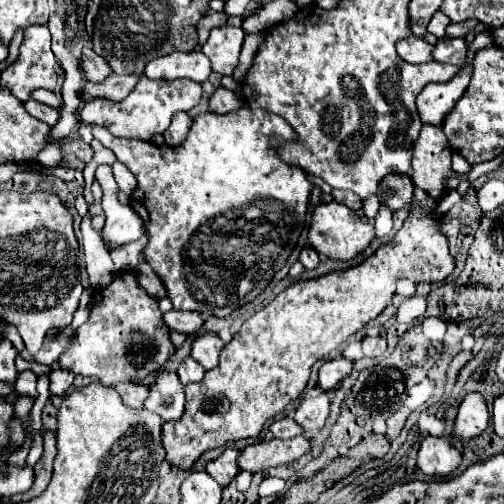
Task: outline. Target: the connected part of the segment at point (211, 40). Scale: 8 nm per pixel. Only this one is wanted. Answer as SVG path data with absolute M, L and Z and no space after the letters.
M216 27L210 31L202 53L212 61L212 69L220 75L232 75L238 67L238 55L242 49L244 31L242 27Z

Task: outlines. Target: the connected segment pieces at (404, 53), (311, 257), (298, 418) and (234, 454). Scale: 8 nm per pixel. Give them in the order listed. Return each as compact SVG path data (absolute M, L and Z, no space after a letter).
M408 37L408 39L398 41L396 51L408 63L428 63L428 61L432 61L434 45L426 43L420 37Z
M306 247L306 249L302 249L302 253L300 253L300 263L306 267L306 269L316 269L318 265L320 265L320 255L312 249L312 247Z
M320 393L318 397L306 397L298 405L298 409L294 413L294 421L300 423L306 431L322 429L330 415L330 403L332 403L332 399L326 393Z
M226 449L218 459L210 461L206 465L206 471L220 483L220 487L226 487L234 481L238 475L238 451L236 449Z

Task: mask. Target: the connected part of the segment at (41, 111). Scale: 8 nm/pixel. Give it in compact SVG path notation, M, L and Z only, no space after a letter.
M34 99L26 101L24 107L26 107L26 111L28 111L30 115L34 115L36 119L40 119L40 121L44 121L44 123L48 123L48 125L56 125L56 121L58 121L58 117L60 117L54 107L48 107L48 105L38 103L38 101L34 101Z

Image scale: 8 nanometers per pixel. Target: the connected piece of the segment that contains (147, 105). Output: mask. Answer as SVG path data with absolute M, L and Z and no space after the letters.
M140 77L134 91L124 101L106 101L106 99L94 99L88 101L80 109L82 123L78 127L78 135L84 143L92 141L90 129L94 125L102 125L108 129L114 137L132 137L150 141L156 133L164 133L172 121L172 115L178 111L190 111L202 95L202 85L190 79L172 79L172 81L152 81L148 77Z

